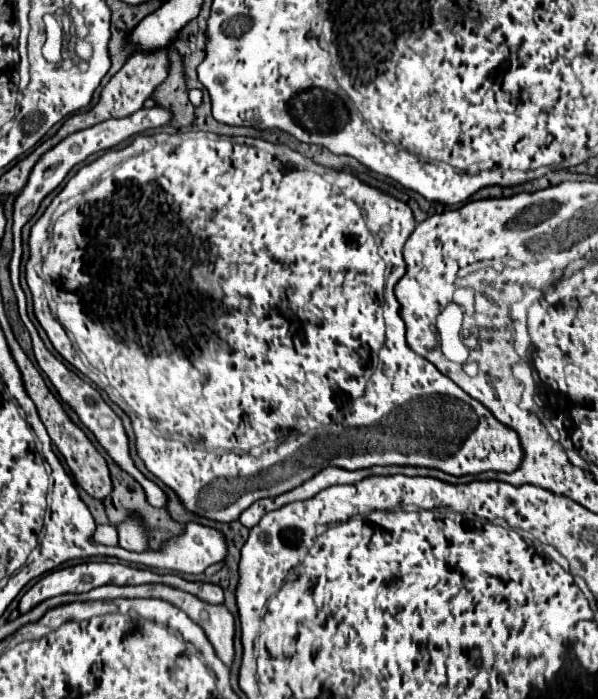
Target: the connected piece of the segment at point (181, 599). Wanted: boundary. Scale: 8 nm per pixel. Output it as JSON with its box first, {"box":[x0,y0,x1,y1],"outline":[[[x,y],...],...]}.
{"box":[148,584,236,666],"outline":[[[156,584],[156,588],[148,588],[148,598],[162,598],[162,600],[174,604],[176,608],[184,610],[206,632],[210,644],[216,650],[216,656],[226,666],[232,666],[234,654],[236,654],[234,652],[236,626],[234,626],[234,618],[226,606],[208,604],[208,602],[196,598],[194,594],[188,594],[188,592],[182,592],[172,586],[164,586],[164,584]]]}

